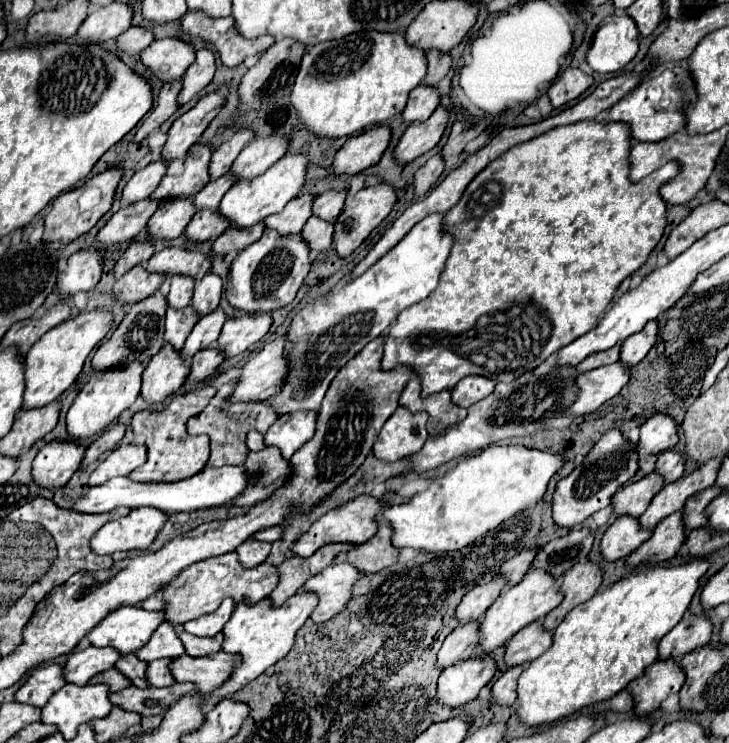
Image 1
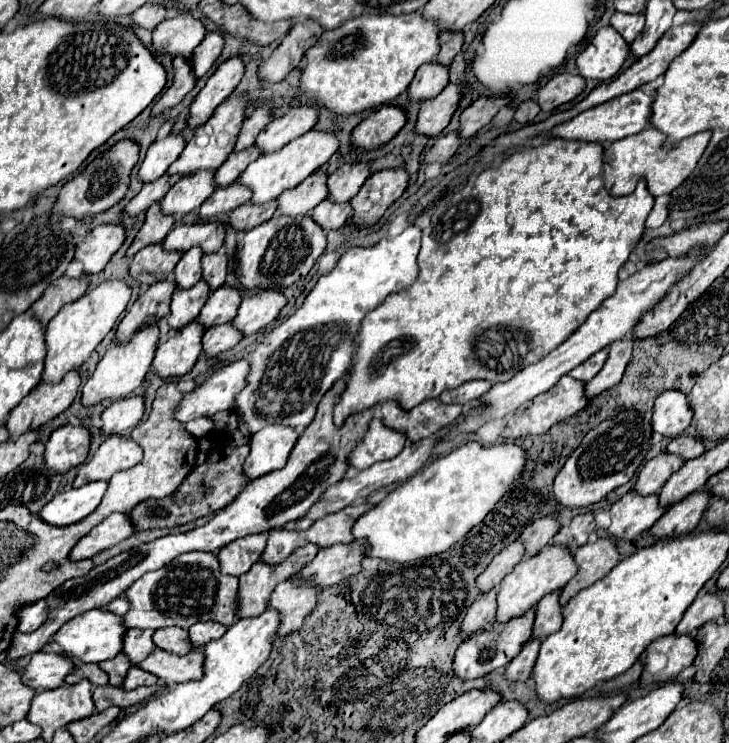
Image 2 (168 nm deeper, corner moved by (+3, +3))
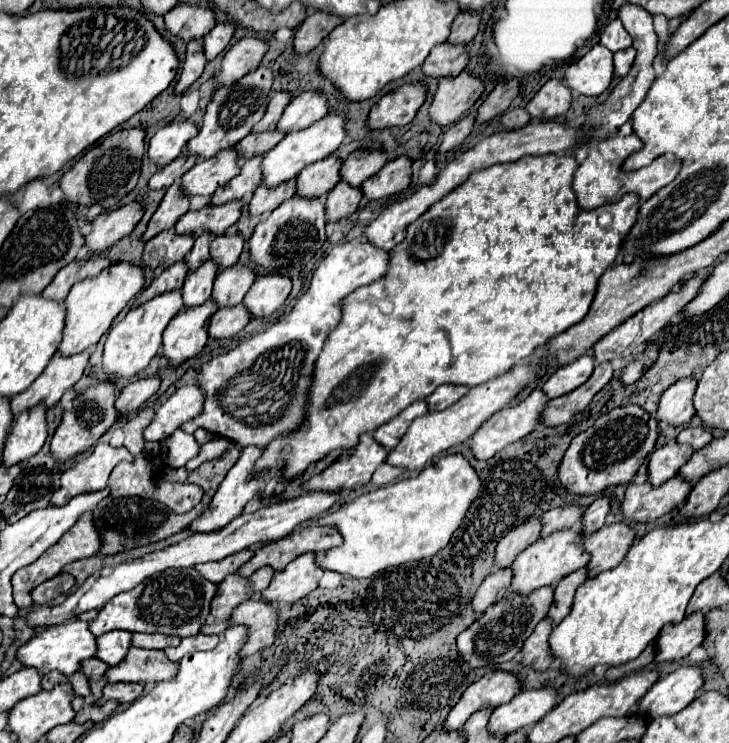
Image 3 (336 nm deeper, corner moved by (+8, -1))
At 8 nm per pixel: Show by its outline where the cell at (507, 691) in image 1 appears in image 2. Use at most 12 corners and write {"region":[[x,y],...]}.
{"region":[[531,640],[505,666],[507,680],[527,682],[541,640]]}

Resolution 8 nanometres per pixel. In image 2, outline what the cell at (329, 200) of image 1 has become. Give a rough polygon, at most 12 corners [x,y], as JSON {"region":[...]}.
{"region":[[367,164],[329,174],[329,202],[349,202],[371,176]]}

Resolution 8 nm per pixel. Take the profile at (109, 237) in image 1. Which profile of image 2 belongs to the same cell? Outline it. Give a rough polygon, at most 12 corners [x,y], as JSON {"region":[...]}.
{"region":[[163,174],[129,200],[125,214],[137,216],[161,200],[177,178]]}

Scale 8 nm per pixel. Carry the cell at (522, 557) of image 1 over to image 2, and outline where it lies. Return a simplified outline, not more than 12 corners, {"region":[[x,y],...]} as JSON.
{"region":[[549,516],[529,524],[521,534],[525,556],[537,554],[557,534]]}

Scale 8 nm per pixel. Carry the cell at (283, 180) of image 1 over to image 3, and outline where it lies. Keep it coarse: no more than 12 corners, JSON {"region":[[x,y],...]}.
{"region":[[328,114],[288,134],[262,160],[274,188],[330,156],[346,138],[344,116]]}

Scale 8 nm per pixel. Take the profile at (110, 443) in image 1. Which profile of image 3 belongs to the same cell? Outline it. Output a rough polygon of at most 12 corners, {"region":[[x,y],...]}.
{"region":[[158,376],[128,384],[116,400],[120,414],[138,410],[160,388]]}

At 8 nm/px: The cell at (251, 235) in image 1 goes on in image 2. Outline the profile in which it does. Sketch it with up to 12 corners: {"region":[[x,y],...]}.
{"region":[[247,202],[229,214],[229,226],[247,232],[269,220],[277,210]]}

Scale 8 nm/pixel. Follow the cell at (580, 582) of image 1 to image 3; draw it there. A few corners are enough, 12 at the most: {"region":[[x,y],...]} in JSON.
{"region":[[614,522],[588,536],[588,576],[618,566],[636,534]]}

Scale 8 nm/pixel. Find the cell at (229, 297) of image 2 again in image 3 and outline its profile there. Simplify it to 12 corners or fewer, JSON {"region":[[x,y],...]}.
{"region":[[254,264],[218,272],[212,300],[240,304],[256,280]]}

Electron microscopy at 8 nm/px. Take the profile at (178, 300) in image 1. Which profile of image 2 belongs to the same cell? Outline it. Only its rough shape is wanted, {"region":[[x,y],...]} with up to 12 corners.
{"region":[[191,248],[173,270],[177,290],[201,280],[201,248]]}

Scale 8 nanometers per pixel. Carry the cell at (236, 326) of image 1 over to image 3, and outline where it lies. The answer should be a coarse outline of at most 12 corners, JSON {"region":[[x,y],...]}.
{"region":[[284,274],[258,276],[244,306],[270,316],[292,290]]}

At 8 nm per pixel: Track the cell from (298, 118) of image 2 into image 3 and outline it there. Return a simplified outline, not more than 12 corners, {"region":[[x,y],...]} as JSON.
{"region":[[306,90],[284,110],[278,128],[294,132],[328,114],[322,92]]}

